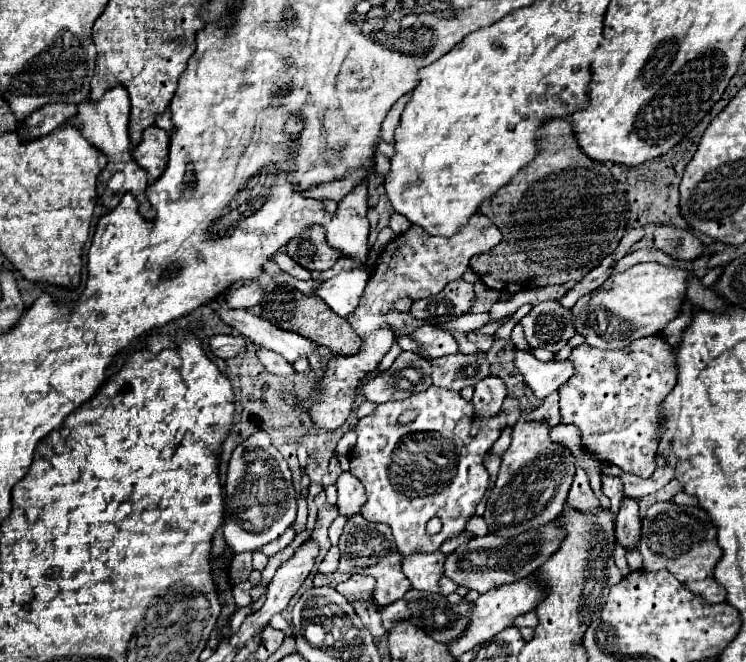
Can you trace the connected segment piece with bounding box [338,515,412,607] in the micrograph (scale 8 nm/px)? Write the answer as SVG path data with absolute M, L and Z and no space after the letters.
M362 515L350 517L344 533L340 537L340 565L338 571L340 573L362 573L362 575L372 575L376 579L376 587L374 587L374 599L378 605L390 605L394 601L398 601L400 597L406 595L406 591L412 587L410 579L402 573L402 557L396 549L396 541L390 541L392 533L386 525L372 525L370 521L366 521Z

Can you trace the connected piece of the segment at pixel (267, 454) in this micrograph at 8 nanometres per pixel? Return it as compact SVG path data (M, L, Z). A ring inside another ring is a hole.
M254 433L244 443L240 443L228 463L228 475L224 485L224 539L234 549L234 553L254 551L276 537L280 537L296 521L296 491L292 487L292 471L286 459L270 443L266 433Z

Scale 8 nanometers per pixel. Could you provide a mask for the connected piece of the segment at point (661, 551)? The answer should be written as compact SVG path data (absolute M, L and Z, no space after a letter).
M674 501L654 503L642 519L640 553L644 557L644 569L668 569L680 583L702 595L708 603L726 601L726 589L714 579L714 567L722 557L722 549L716 541L716 525L702 507L684 507Z

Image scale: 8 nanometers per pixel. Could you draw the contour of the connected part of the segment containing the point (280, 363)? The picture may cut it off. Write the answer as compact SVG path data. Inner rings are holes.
M256 347L256 355L268 367L268 371L274 373L274 375L292 375L292 373L296 373L288 361L284 361L278 353L274 353L270 349Z

